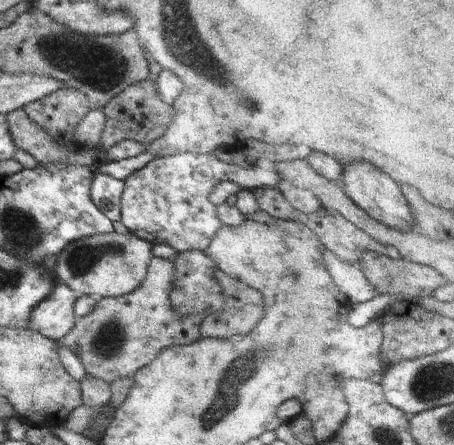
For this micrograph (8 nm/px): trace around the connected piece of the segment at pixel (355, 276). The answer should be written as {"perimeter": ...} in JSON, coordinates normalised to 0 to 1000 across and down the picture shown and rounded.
{"perimeter":[[[718,555],[711,557],[711,582],[740,643],[778,681],[804,681],[833,661],[797,616],[789,591],[751,582]]]}

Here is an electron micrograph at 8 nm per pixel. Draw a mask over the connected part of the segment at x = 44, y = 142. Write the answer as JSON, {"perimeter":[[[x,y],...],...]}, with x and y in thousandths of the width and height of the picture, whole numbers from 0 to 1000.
{"perimeter":[[[53,245],[22,249],[15,276],[40,337],[53,337],[93,366],[145,366],[207,375],[214,369],[207,337],[189,330],[143,330],[126,321],[88,281],[66,270]]]}

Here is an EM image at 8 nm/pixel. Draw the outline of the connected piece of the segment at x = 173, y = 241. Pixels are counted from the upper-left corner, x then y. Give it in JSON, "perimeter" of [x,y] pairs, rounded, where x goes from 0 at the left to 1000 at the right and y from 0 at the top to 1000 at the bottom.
{"perimeter":[[[396,344],[339,355],[322,373],[293,387],[273,404],[251,400],[233,389],[216,389],[200,413],[198,431],[203,454],[211,461],[211,467],[218,467],[247,499],[267,494],[286,524],[328,544],[335,555],[344,548],[374,548],[390,564],[449,566],[480,515],[493,508],[480,492],[478,461],[460,447],[469,427],[493,407],[520,411],[533,425],[553,429],[577,420],[604,420],[623,431],[639,420],[634,409],[626,407],[606,380],[581,382],[566,373],[504,371],[476,355],[471,344]]]}

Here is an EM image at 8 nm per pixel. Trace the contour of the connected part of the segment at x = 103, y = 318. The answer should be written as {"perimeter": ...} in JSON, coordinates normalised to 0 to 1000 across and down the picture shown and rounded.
{"perimeter":[[[337,578],[328,584],[324,609],[308,643],[286,658],[269,665],[216,670],[207,697],[172,715],[163,737],[128,769],[139,780],[150,780],[185,820],[187,834],[200,847],[236,858],[240,865],[260,852],[291,852],[295,838],[308,827],[330,818],[363,782],[416,775],[443,760],[438,733],[458,706],[445,703],[394,715],[390,701],[374,683],[374,645],[383,625],[383,596],[374,582]]]}

